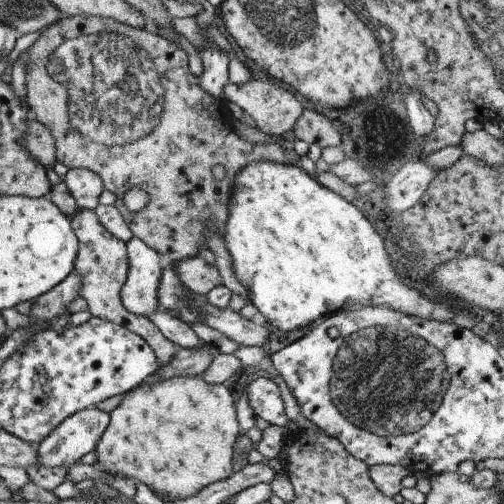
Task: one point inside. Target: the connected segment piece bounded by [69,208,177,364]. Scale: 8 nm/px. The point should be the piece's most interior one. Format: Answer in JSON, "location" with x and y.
{"location":[101,264]}

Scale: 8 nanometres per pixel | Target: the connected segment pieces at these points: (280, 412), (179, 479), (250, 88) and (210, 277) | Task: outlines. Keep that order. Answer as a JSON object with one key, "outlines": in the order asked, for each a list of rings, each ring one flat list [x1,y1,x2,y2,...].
{"outlines":[[[264,376,249,383,247,398,255,417,261,418,287,433,285,426,287,426,288,419,284,412,284,403,277,386,270,379]],[[199,375,144,381,125,393,108,416,107,429,93,451,102,470,113,476,134,479,135,483,143,483,151,491,175,501,195,495,201,488,232,474,233,445,239,430,230,393,221,383,207,383]],[[251,78,248,82,239,85,228,82,223,87,223,94,226,102,233,102,243,112,246,112,253,119,255,127,267,135,291,132,292,127,304,110,291,92,283,90,281,86,277,86,269,80,253,80]],[[199,256,188,257,175,262,174,269,181,285,193,295,200,295,205,298,209,290,222,285,217,268,207,264]]]}

